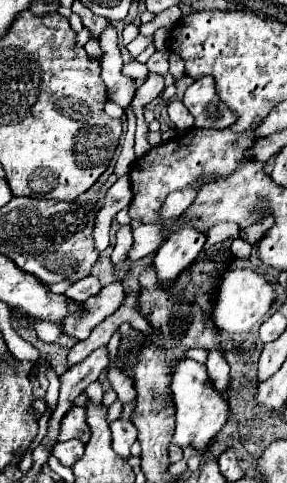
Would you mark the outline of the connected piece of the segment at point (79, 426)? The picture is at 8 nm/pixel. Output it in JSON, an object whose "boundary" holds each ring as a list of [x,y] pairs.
{"boundary":[[[73,406],[69,414],[63,416],[61,420],[61,432],[59,432],[59,442],[67,442],[71,438],[77,438],[81,442],[87,442],[91,436],[89,426],[85,422],[85,408]]]}

